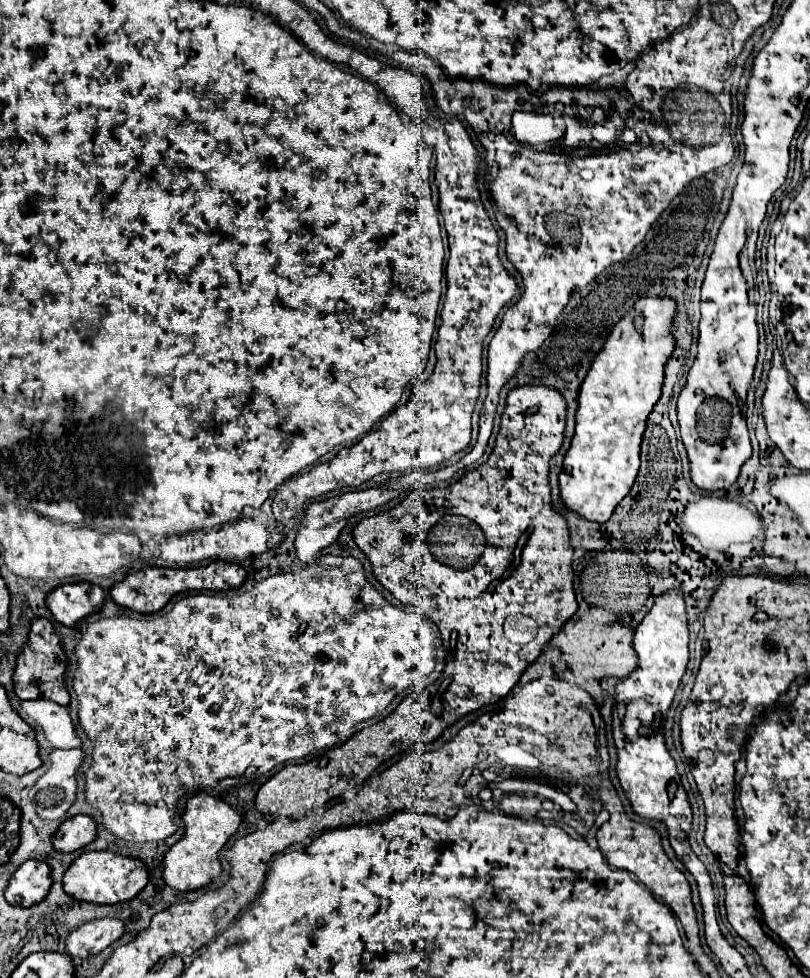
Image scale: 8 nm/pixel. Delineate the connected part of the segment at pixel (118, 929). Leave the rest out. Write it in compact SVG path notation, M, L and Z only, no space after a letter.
M95 919L67 937L67 953L73 957L89 957L115 943L125 933L121 919Z

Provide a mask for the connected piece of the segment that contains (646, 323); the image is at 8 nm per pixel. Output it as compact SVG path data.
M657 297L639 299L635 307L627 313L627 317L623 317L611 329L607 343L595 357L581 385L579 409L575 415L575 435L565 455L563 471L559 475L559 489L561 489L561 503L571 513L587 521L605 523L635 483L635 477L639 471L639 447L645 431L645 421L661 395L663 367L675 347L673 335L669 329L673 321L673 313L675 313L675 303L671 299L657 299Z

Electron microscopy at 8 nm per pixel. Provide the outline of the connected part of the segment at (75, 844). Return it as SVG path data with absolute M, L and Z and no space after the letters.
M75 815L63 821L63 825L57 829L53 845L61 853L71 853L89 845L91 841L95 841L95 837L97 837L95 819L89 815Z

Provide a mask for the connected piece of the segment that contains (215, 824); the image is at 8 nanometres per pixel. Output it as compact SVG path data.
M201 791L187 801L187 809L181 821L185 823L185 835L167 851L163 861L163 879L173 889L195 891L207 887L215 877L223 873L223 867L219 863L219 851L223 849L227 839L239 829L241 813L235 811L229 803Z

